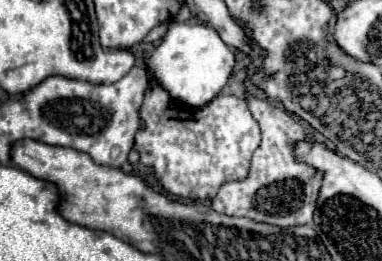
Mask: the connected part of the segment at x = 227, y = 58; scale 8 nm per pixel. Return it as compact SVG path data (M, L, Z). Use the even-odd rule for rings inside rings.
M170 22L162 42L150 54L148 66L154 82L158 82L170 98L192 108L202 108L224 88L234 68L234 52L220 40L216 30L206 24Z

